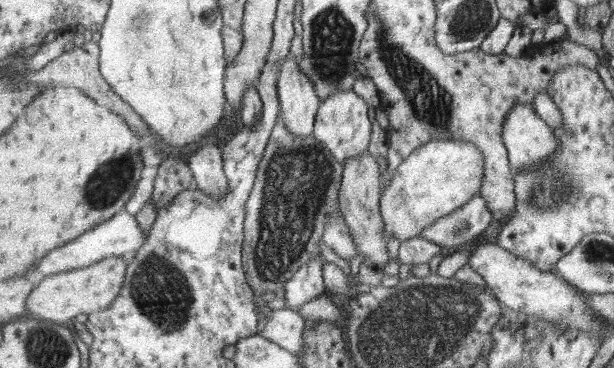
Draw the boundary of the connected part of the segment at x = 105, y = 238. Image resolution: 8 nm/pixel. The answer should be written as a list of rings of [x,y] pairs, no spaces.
[[[122,209],[112,219],[102,222],[102,224],[82,234],[82,237],[76,238],[72,243],[50,251],[46,257],[40,259],[37,265],[32,267],[32,271],[40,272],[43,277],[46,277],[88,267],[108,258],[122,257],[131,260],[137,251],[144,247],[148,237],[149,234],[146,234],[146,230],[140,226],[139,220],[136,217],[128,216],[126,210]]]

